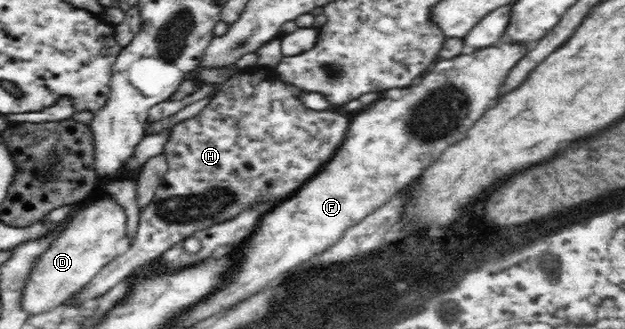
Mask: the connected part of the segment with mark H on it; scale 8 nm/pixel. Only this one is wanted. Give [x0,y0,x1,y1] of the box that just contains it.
[68,68,349,308]

